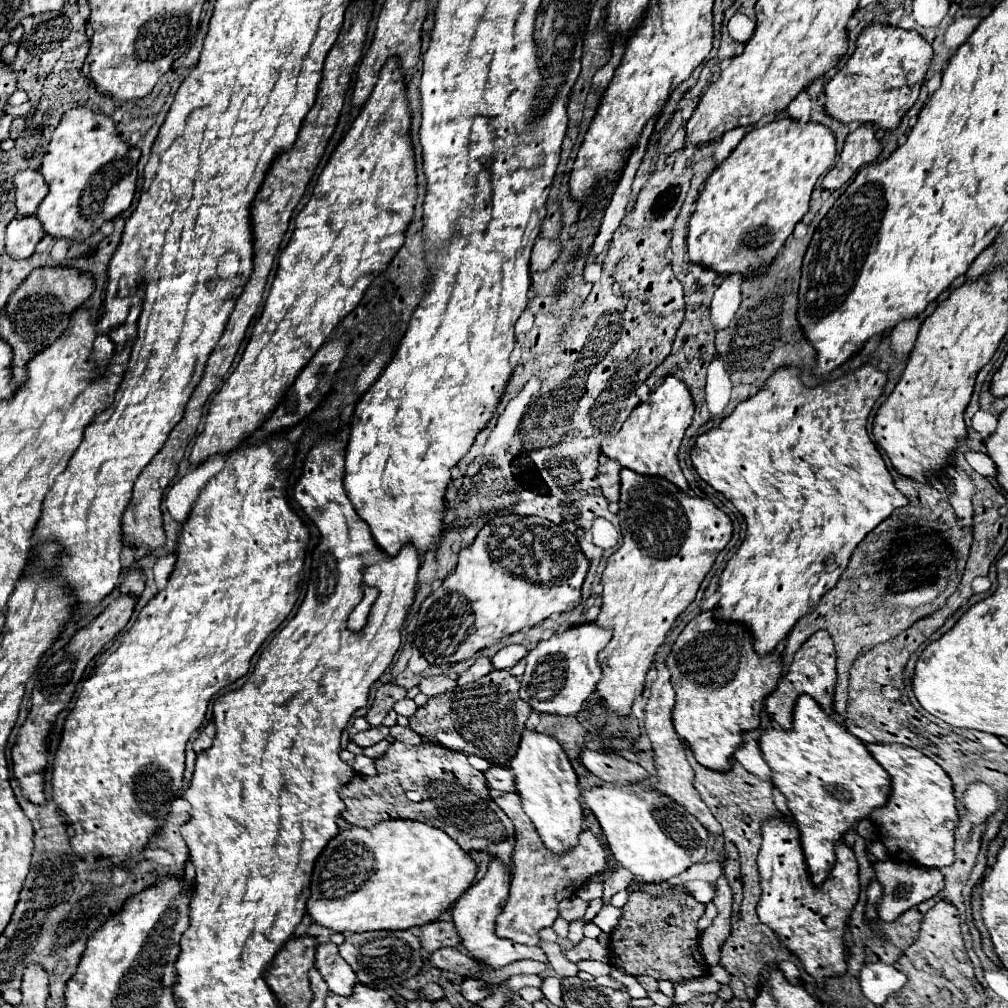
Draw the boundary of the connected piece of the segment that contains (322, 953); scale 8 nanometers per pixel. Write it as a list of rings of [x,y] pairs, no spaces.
[[[328,942],[328,944],[318,946],[316,968],[334,994],[340,994],[340,996],[352,994],[352,988],[356,986],[358,980],[356,980],[356,974],[352,972],[352,968],[348,968],[348,964],[344,964],[344,960],[340,960],[336,944]]]

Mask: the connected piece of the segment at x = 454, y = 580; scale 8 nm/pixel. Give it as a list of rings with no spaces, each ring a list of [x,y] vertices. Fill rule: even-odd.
[[[506,514],[490,520],[476,536],[474,544],[466,546],[458,556],[456,570],[432,592],[420,606],[414,646],[436,666],[456,664],[472,658],[482,648],[506,638],[524,628],[532,628],[554,612],[568,612],[582,602],[580,588],[588,574],[588,560],[582,554],[578,540],[568,530],[538,516]]]

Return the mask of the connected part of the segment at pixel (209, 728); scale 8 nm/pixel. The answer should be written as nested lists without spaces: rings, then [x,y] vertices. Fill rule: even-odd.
[[[208,722],[204,728],[202,728],[202,732],[200,732],[200,736],[194,740],[194,750],[196,752],[202,752],[202,750],[206,750],[210,744],[212,744],[212,740],[214,740],[214,722]]]

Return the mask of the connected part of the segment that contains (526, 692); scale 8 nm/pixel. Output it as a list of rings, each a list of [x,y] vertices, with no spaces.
[[[584,622],[558,632],[548,640],[540,640],[536,648],[532,648],[526,656],[526,670],[520,682],[520,698],[538,712],[552,712],[560,716],[578,714],[582,704],[600,682],[602,670],[598,652],[604,650],[610,636],[612,630],[600,628],[596,622]]]

